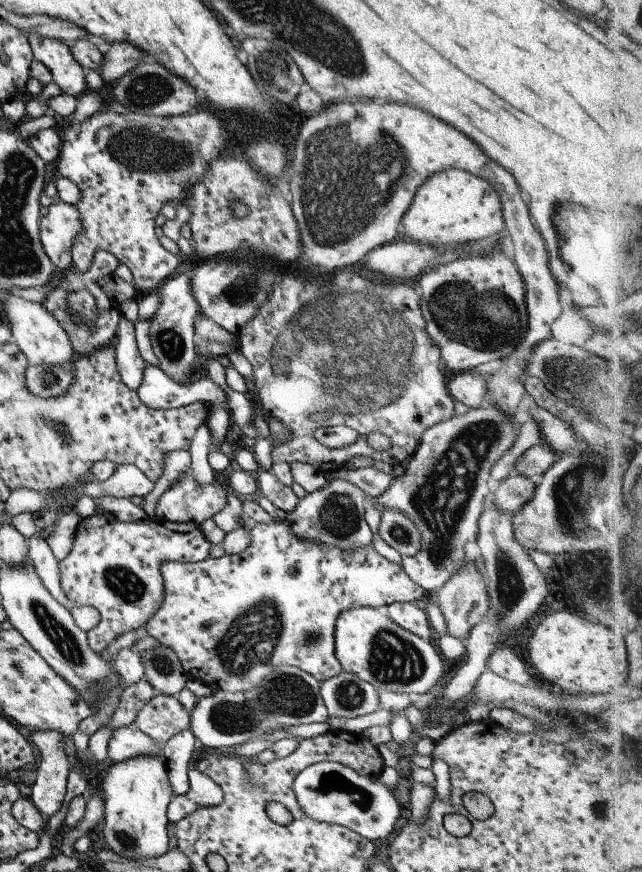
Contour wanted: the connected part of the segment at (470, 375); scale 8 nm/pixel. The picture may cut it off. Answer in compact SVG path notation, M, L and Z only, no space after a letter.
M473 370L459 372L455 376L450 375L446 387L452 399L455 398L470 409L485 404L483 400L486 394L484 376Z

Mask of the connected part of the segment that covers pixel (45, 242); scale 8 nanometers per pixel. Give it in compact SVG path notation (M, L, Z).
M61 201L47 207L47 213L38 222L38 235L41 246L47 258L52 262L55 271L64 272L72 270L72 260L70 250L76 235L82 230L80 214L75 205L70 205Z

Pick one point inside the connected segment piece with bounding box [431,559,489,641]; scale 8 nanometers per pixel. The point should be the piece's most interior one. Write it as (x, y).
(463, 598)

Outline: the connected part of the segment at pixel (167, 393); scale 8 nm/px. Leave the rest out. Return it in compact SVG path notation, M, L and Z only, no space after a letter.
M148 364L136 393L138 399L150 409L174 409L195 401L203 401L208 405L226 402L220 386L207 374L192 378L187 384L176 383L159 367Z

